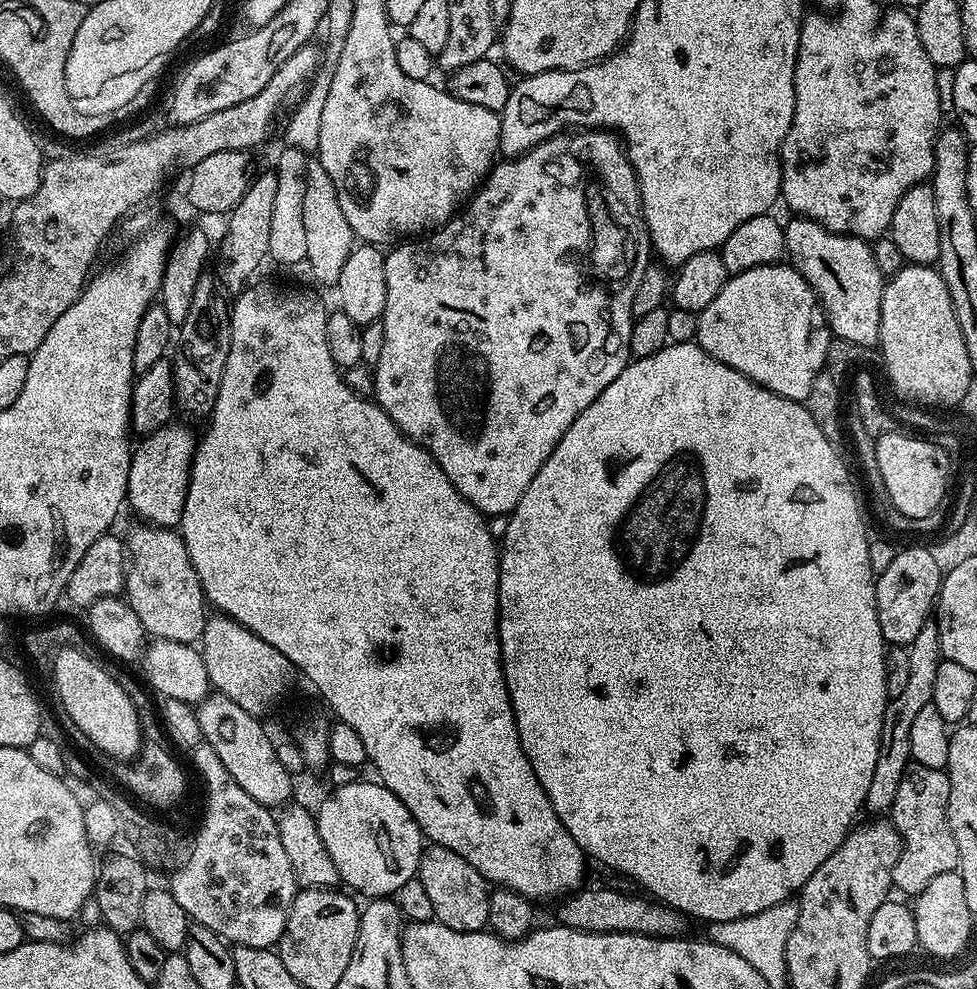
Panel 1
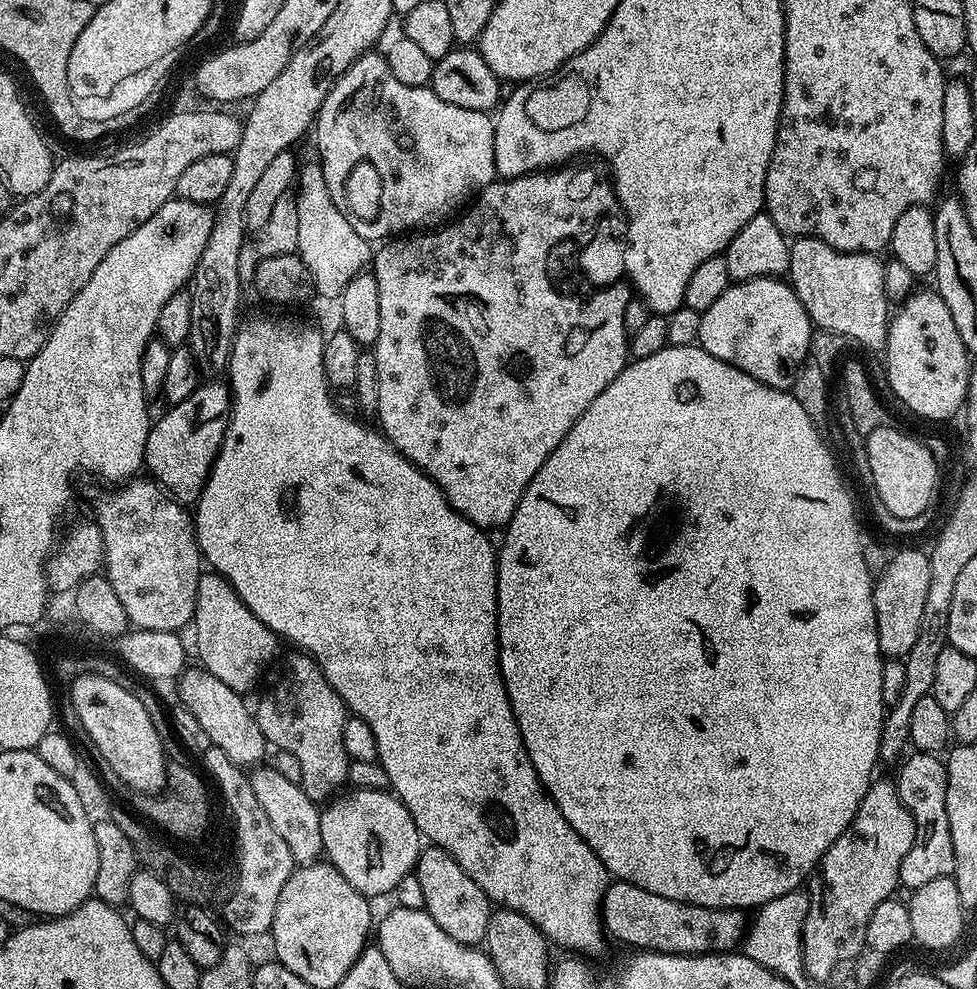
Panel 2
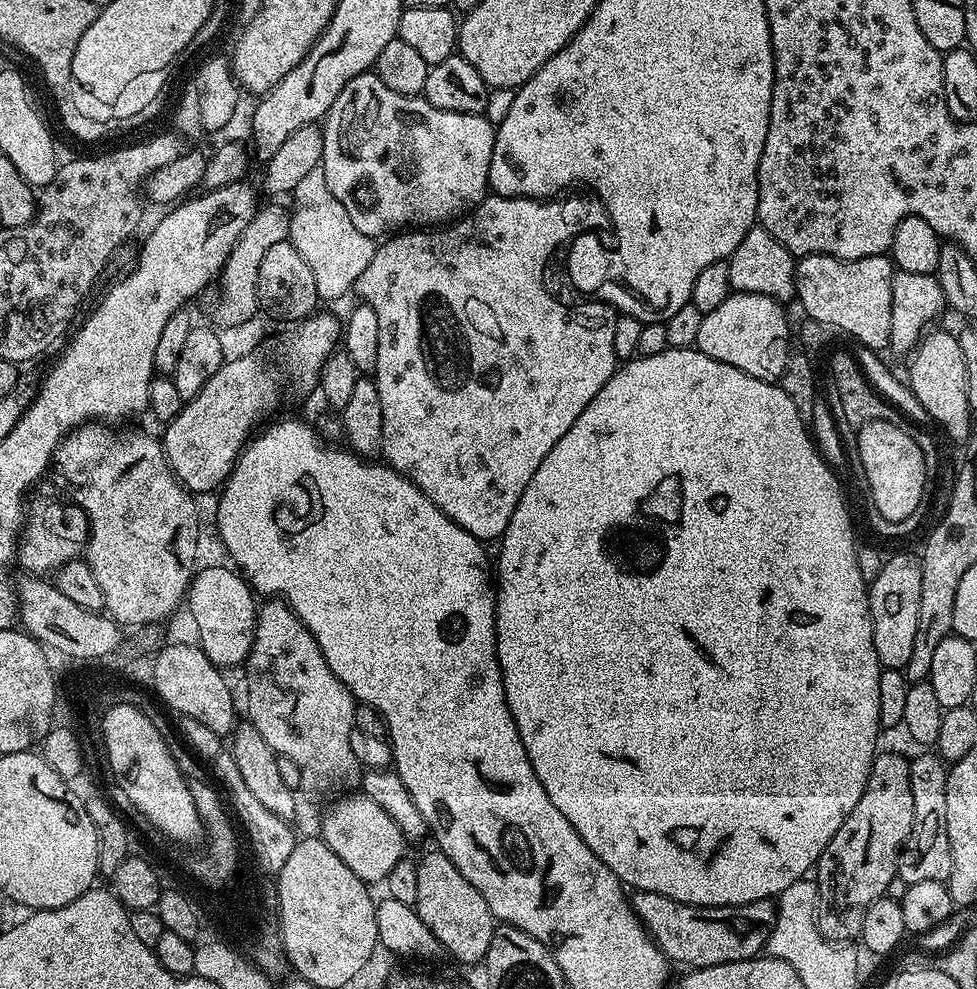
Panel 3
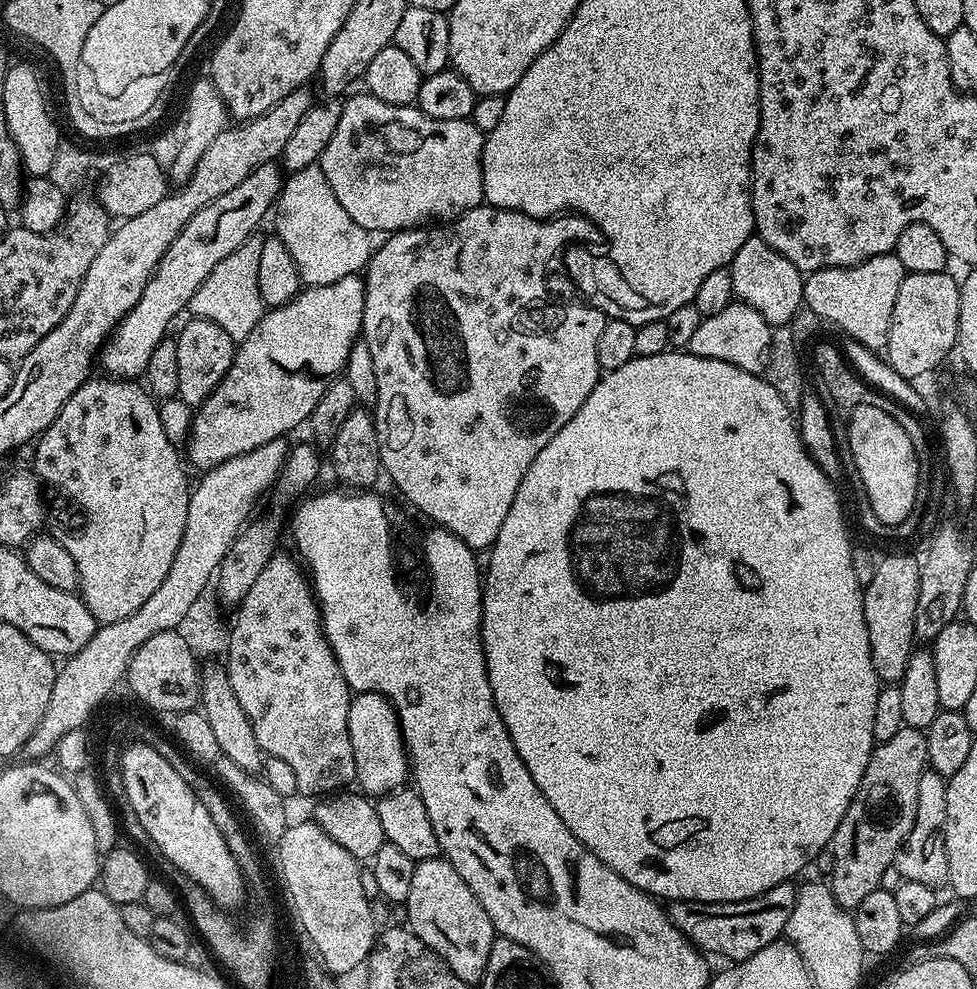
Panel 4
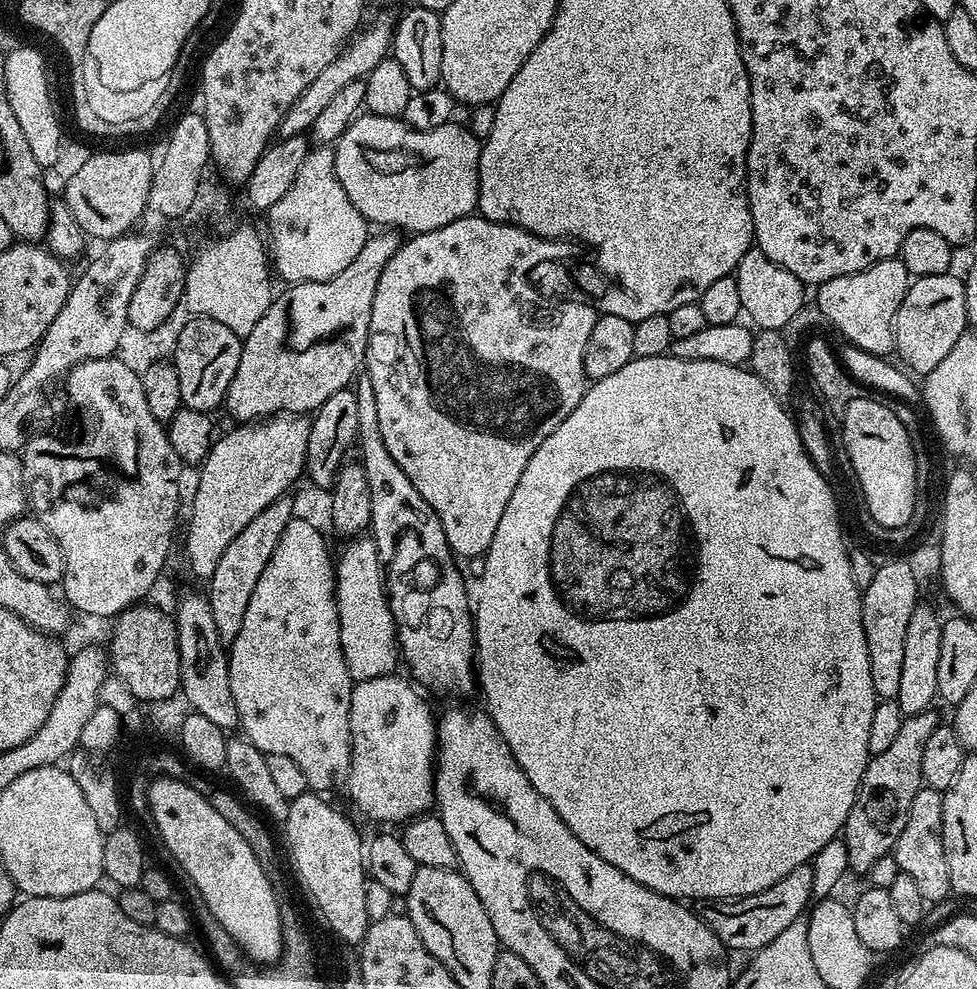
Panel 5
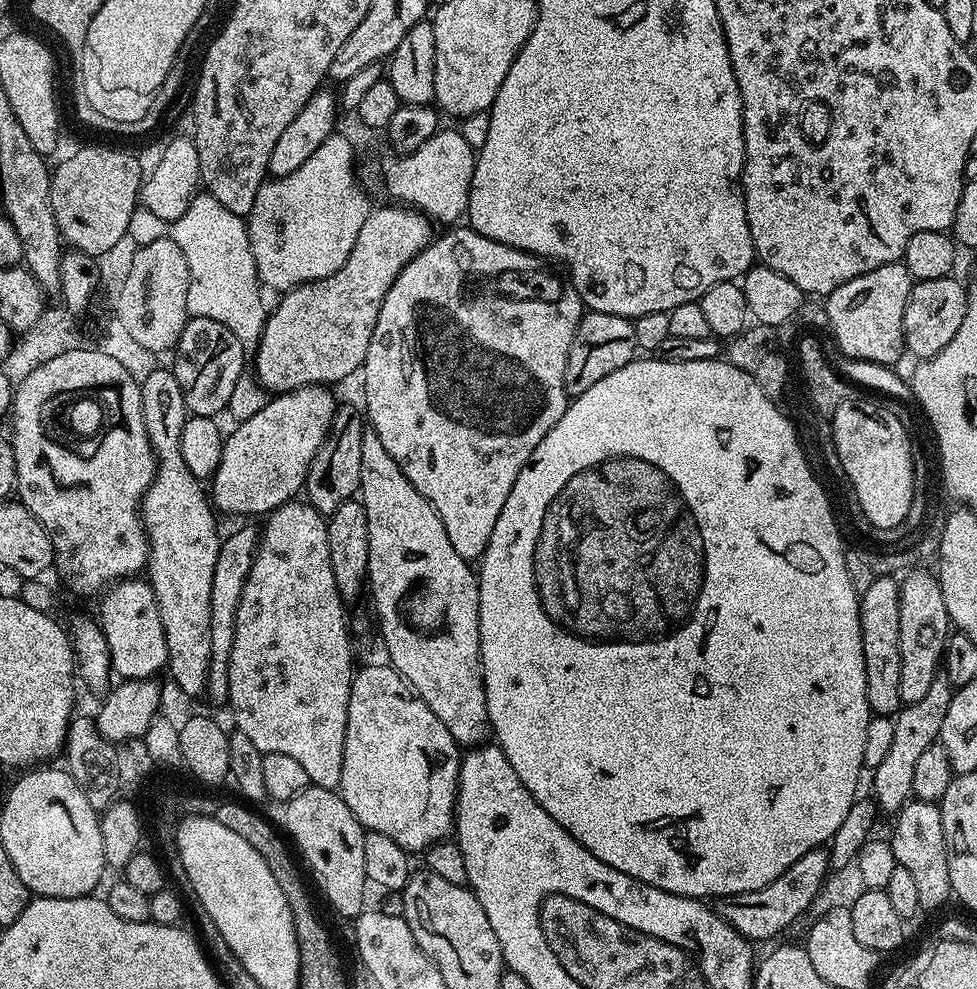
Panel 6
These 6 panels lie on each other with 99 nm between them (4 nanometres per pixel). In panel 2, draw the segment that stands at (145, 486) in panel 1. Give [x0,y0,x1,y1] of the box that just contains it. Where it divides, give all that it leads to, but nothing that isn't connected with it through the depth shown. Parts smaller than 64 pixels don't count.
[144,383,232,506]

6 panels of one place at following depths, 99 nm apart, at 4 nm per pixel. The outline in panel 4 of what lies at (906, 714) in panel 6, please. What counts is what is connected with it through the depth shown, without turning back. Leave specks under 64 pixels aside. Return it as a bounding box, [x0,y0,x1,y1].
[830,726,927,910]

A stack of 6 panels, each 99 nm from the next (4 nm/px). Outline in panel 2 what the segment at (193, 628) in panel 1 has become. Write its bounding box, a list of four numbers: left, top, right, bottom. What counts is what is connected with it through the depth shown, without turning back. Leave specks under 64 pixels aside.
[95,478,202,633]

